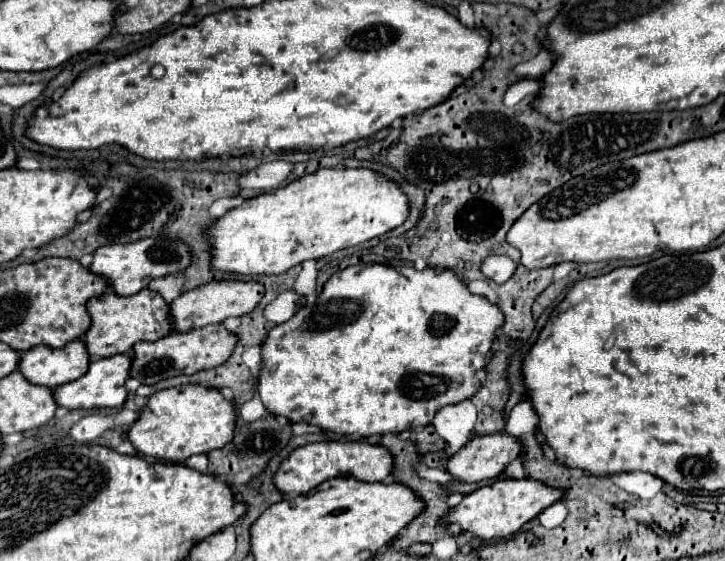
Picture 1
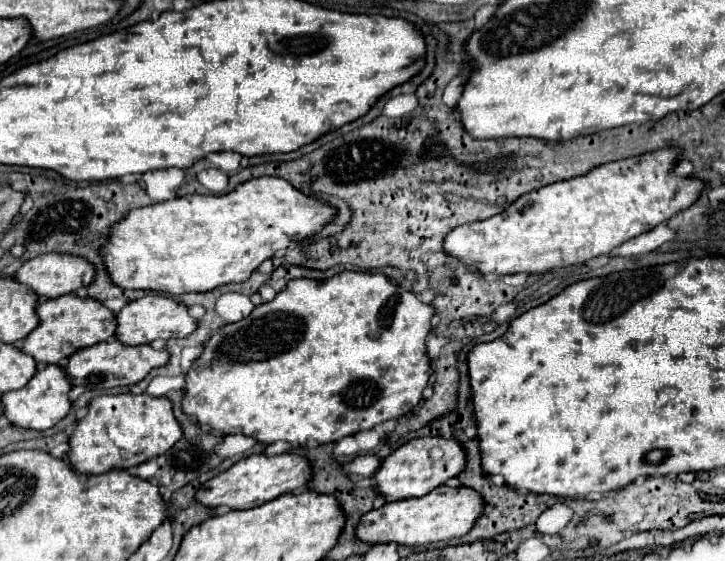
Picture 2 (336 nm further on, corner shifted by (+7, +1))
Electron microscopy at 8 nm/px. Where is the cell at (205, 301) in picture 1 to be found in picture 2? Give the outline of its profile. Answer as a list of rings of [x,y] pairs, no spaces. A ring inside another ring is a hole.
[[[146,294],[134,302],[130,302],[126,308],[122,308],[118,314],[118,328],[116,328],[116,338],[124,344],[146,344],[146,342],[152,342],[152,340],[158,340],[158,338],[186,338],[190,336],[196,328],[198,328],[198,322],[188,314],[188,306],[174,300],[174,298],[168,298],[168,296],[162,296],[162,294]]]

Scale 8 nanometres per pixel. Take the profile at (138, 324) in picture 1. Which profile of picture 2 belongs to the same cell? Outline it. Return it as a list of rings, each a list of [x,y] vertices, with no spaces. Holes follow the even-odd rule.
[[[74,294],[44,300],[38,306],[38,318],[40,318],[38,328],[30,332],[26,340],[22,340],[20,348],[42,364],[62,364],[78,348],[110,340],[112,336],[116,336],[116,324],[118,324],[116,314],[110,312],[110,308],[106,308],[100,300],[80,298]]]

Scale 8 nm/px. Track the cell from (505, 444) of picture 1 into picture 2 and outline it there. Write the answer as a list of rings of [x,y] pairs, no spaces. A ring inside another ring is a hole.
[[[426,436],[426,438],[414,438],[406,444],[402,444],[398,450],[394,450],[388,458],[384,458],[380,470],[374,474],[378,480],[376,490],[390,500],[402,500],[402,498],[414,498],[414,496],[426,496],[432,488],[438,488],[450,478],[456,478],[466,466],[466,450],[460,448],[460,444],[454,438],[438,438],[438,436]]]

